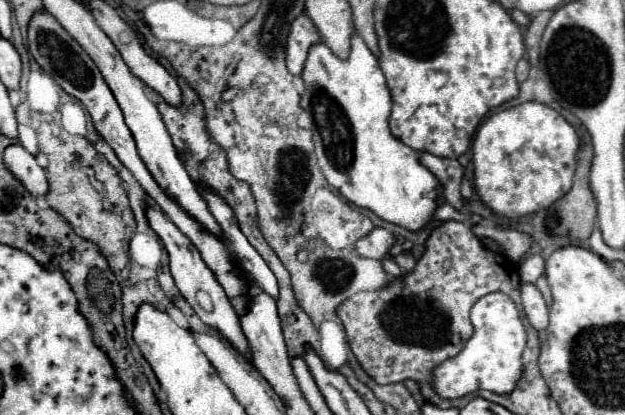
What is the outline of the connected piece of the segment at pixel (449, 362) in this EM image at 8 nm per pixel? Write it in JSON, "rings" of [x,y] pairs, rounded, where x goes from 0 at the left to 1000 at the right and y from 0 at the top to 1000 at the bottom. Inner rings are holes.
{"rings":[[[784,706],[755,740],[752,773],[758,802],[749,817],[742,846],[723,865],[714,865],[704,875],[704,884],[698,884],[698,894],[691,894],[694,942],[707,961],[736,961],[765,937],[778,937],[794,952],[816,952],[838,899],[832,855],[842,831],[842,798],[826,735],[806,706]]]}

